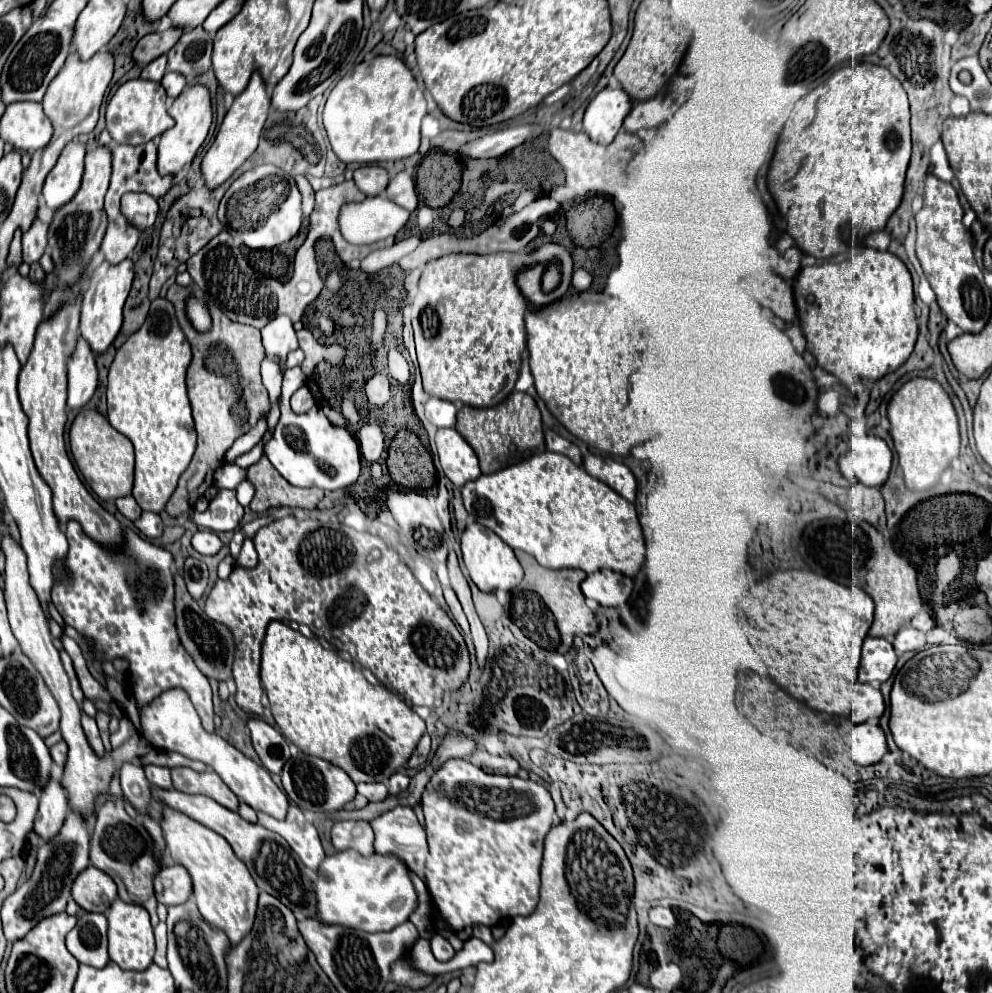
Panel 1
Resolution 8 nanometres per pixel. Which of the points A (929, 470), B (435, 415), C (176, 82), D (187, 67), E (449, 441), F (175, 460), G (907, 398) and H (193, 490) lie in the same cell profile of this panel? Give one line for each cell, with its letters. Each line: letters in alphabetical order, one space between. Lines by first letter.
A G
B
C
D
E
F
H

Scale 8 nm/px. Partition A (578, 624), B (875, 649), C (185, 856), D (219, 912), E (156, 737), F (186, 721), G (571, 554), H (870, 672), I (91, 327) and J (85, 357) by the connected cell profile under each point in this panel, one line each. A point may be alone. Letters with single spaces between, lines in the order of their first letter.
A
B H
C D
E F
G
I
J

